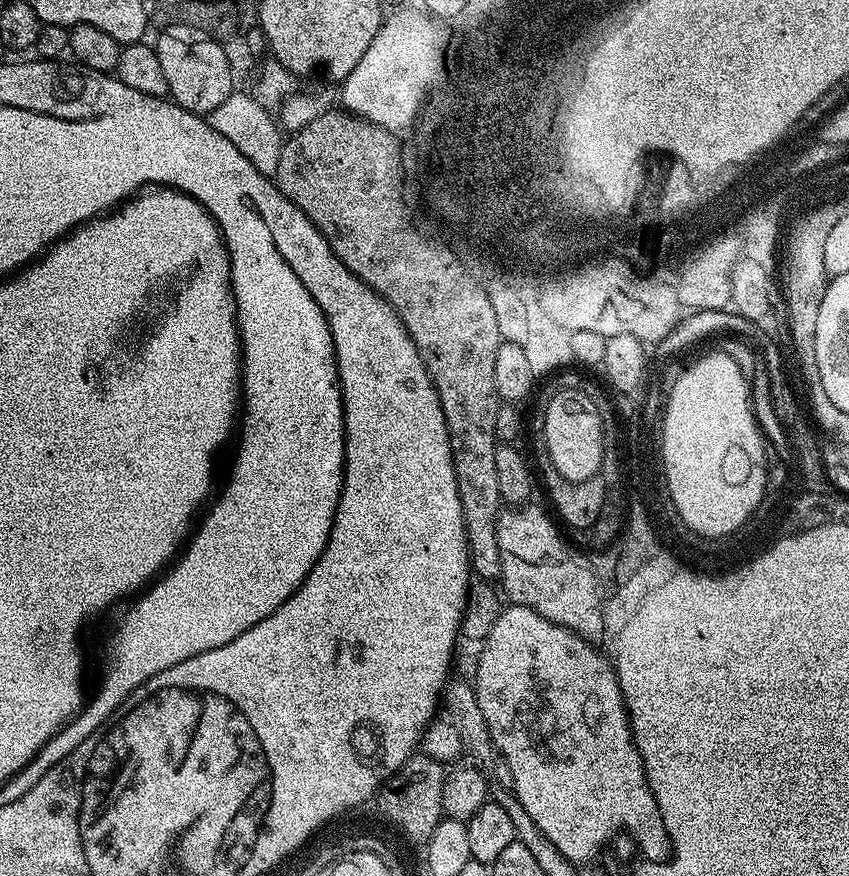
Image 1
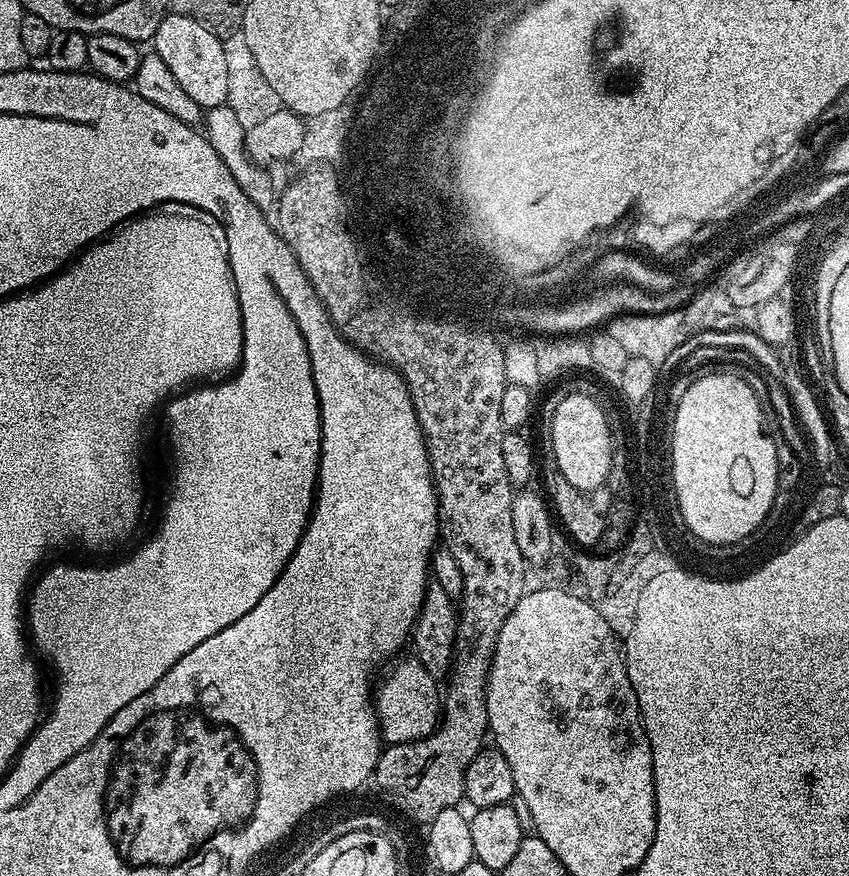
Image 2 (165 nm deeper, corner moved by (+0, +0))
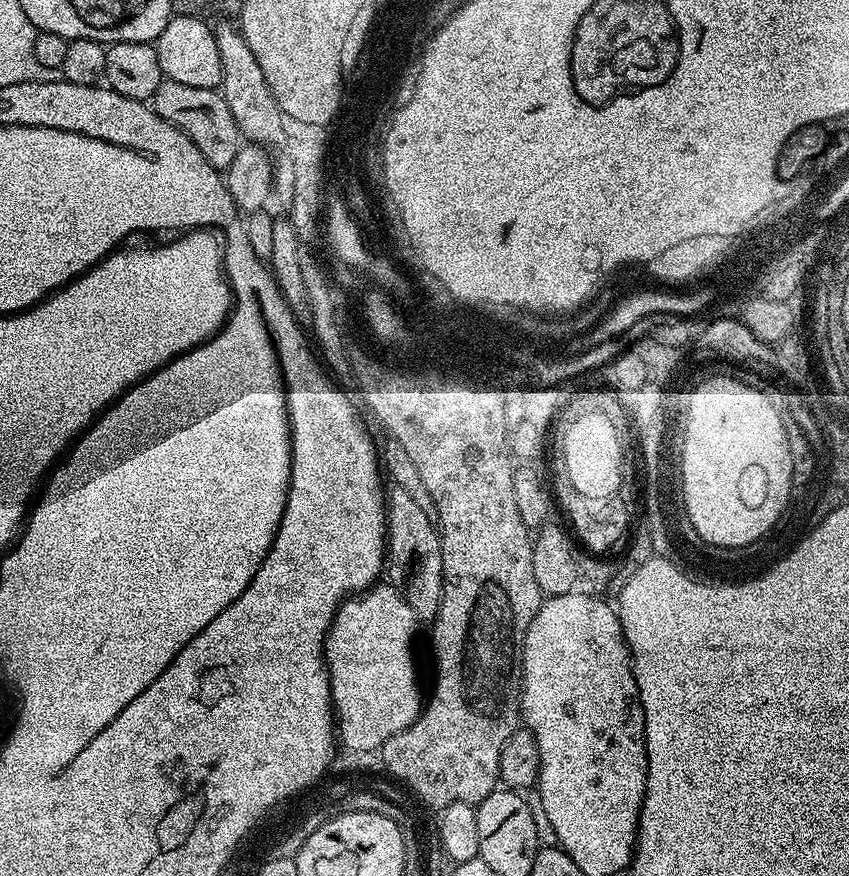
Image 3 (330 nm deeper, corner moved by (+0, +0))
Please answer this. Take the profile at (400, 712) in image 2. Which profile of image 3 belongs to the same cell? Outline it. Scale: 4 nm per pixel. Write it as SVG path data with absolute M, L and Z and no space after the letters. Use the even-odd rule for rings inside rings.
M376 582L370 588L345 599L337 608L335 616L332 617L332 626L324 637L324 663L328 666L328 681L332 691L332 706L334 709L334 724L338 729L338 738L364 738L364 742L382 742L388 741L394 734L406 730L420 715L422 707L422 692L416 685L416 652L412 647L416 644L416 625L418 619L416 613L407 604L399 587L393 586L388 582Z

